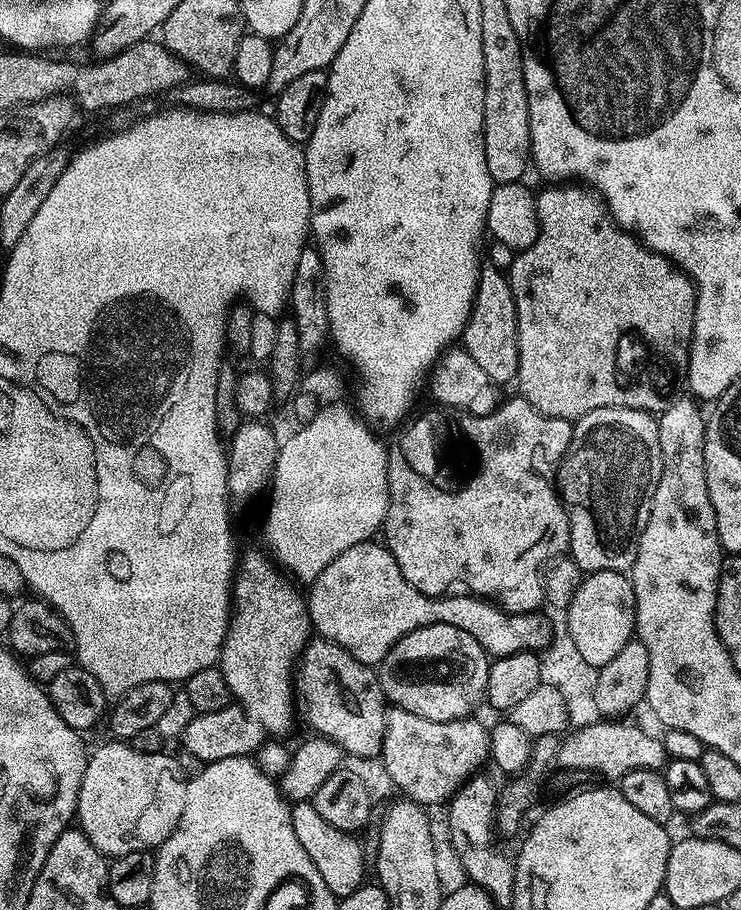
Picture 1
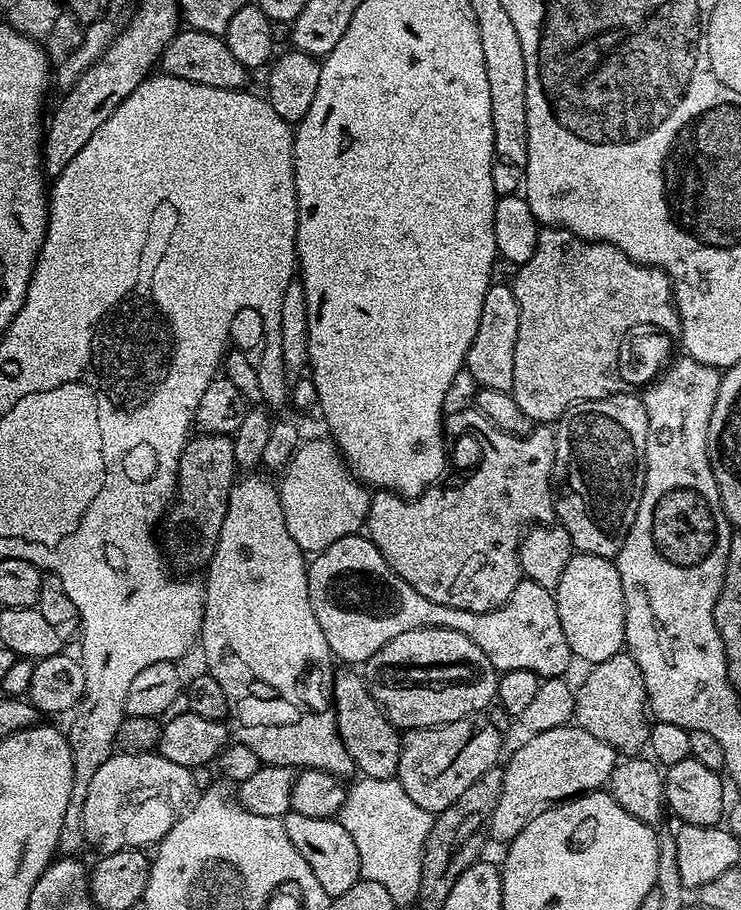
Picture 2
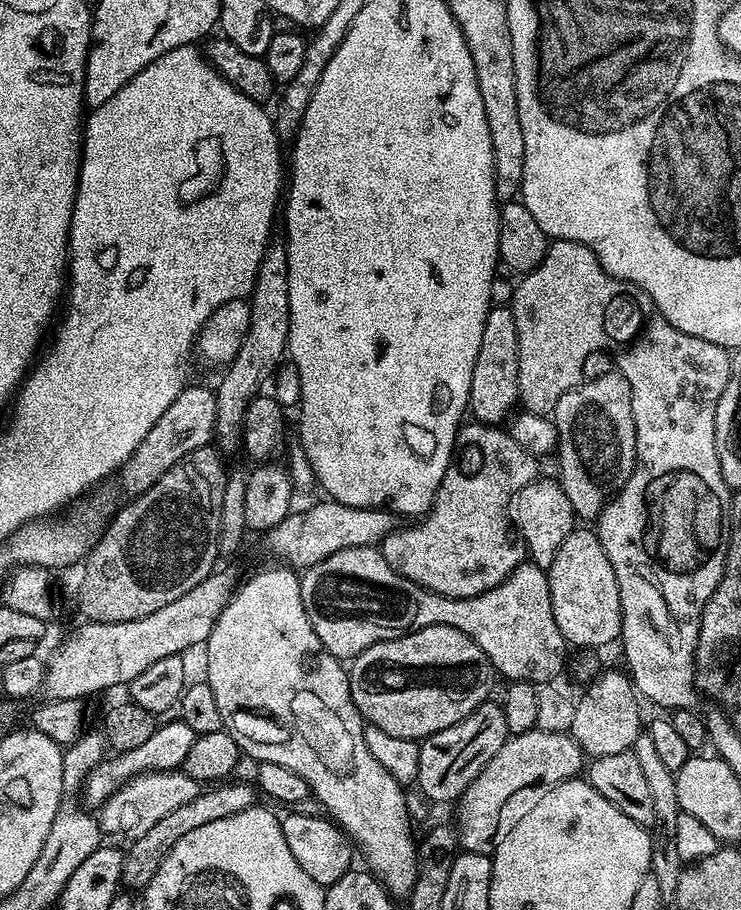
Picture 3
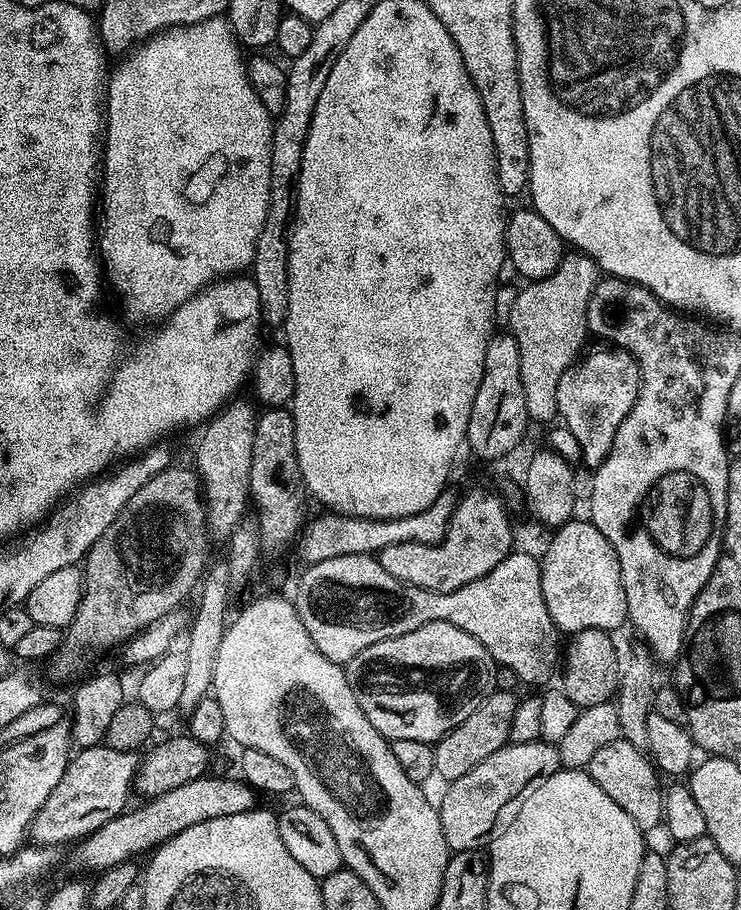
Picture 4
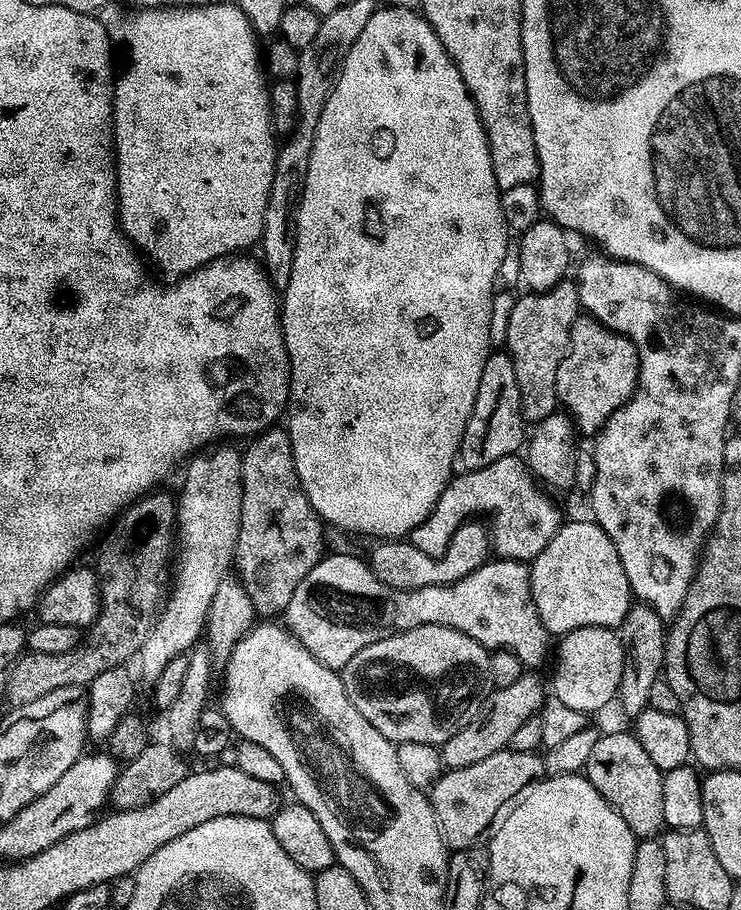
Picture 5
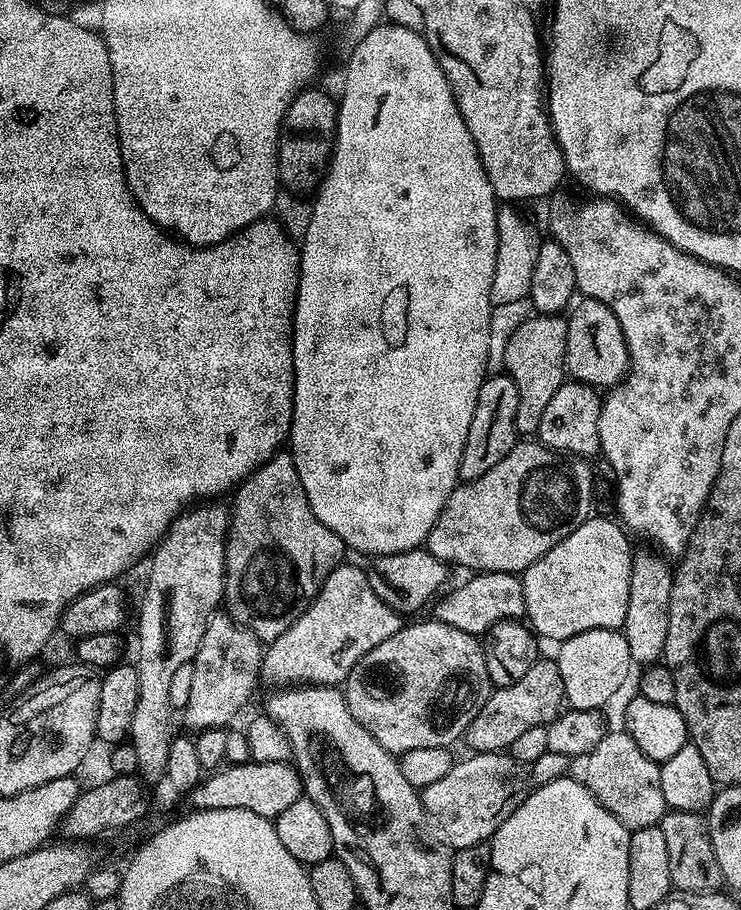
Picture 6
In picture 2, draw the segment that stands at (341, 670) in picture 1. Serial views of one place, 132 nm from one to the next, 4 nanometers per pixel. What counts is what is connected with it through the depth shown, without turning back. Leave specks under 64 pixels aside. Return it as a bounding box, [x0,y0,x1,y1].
[332,670,402,779]

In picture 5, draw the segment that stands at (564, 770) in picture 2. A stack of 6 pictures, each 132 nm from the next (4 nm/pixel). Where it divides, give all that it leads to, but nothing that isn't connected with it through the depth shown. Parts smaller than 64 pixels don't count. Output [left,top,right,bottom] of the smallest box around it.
[430,752,545,849]

